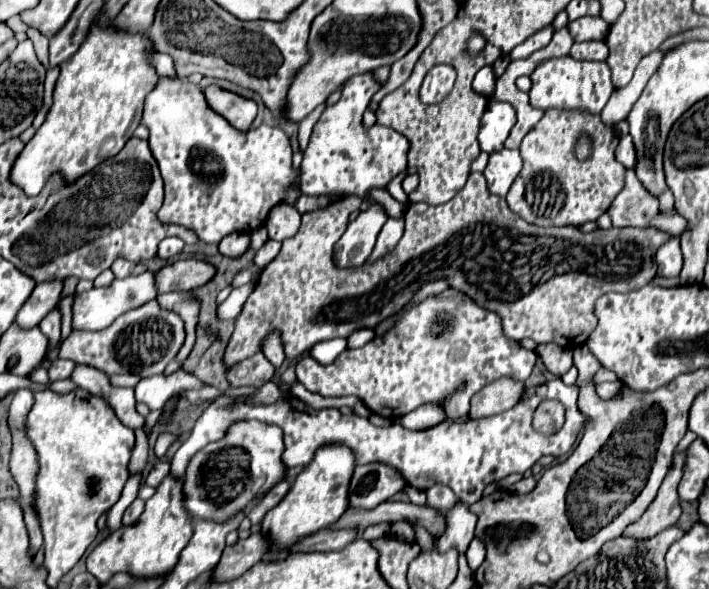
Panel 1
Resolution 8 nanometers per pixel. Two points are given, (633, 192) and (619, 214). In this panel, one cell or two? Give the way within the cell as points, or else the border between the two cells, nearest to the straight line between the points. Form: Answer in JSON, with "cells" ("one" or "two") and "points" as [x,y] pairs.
{"cells":"one","points":[[622,201]]}

